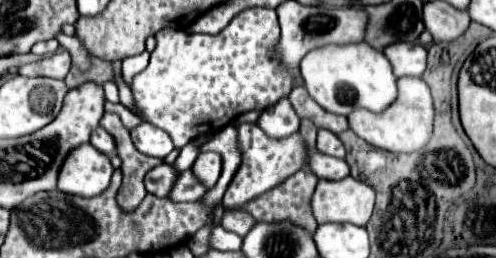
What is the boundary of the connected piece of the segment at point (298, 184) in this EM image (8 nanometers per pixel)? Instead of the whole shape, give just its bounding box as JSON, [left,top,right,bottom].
[237,168,319,234]

